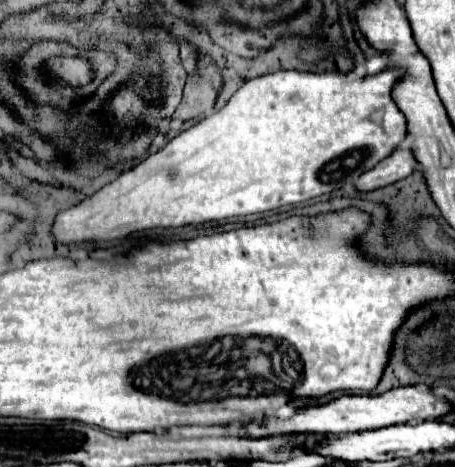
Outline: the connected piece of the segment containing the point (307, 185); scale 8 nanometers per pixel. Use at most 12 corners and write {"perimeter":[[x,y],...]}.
{"perimeter":[[400,70],[252,78],[60,244],[330,194],[406,138]]}

